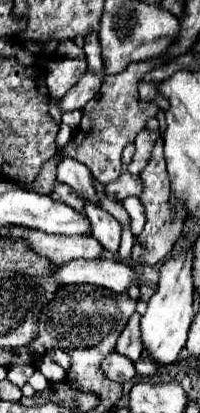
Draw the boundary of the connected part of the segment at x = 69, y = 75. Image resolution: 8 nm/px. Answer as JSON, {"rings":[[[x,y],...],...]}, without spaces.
{"rings":[[[62,59],[58,61],[48,77],[46,77],[46,87],[48,87],[48,113],[57,123],[61,122],[62,112],[57,105],[57,101],[66,95],[66,91],[76,85],[76,81],[86,73],[86,59]]]}

